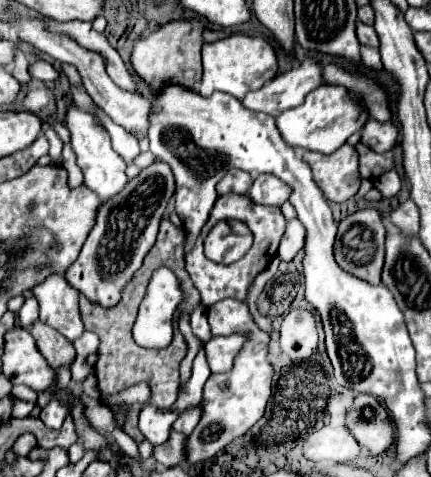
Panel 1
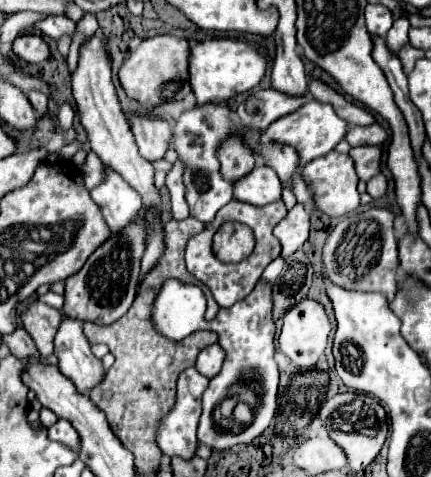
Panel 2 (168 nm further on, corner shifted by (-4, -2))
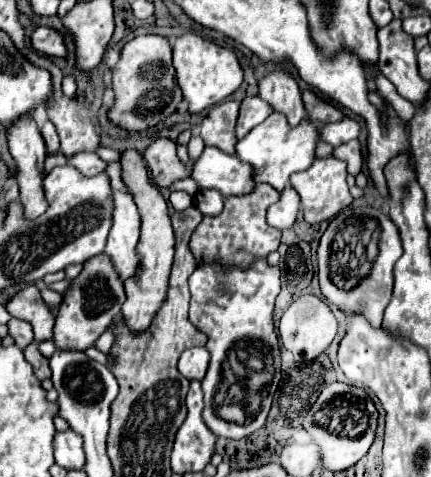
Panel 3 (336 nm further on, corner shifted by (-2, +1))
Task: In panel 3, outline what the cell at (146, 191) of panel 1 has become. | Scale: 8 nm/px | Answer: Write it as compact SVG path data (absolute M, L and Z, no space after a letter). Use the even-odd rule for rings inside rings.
M98 254L90 262L84 262L84 270L74 278L72 288L66 292L60 304L54 324L54 346L58 350L78 350L78 352L84 352L86 348L94 346L94 342L108 328L114 316L120 314L122 304L124 304L124 284L118 278L112 262L104 254Z

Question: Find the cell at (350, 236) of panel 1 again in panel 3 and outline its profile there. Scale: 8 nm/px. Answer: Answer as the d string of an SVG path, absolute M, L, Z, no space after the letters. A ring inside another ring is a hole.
M372 206L346 208L336 214L318 246L318 280L326 300L336 304L346 316L362 314L376 328L392 296L394 264L402 256L402 242L394 222Z

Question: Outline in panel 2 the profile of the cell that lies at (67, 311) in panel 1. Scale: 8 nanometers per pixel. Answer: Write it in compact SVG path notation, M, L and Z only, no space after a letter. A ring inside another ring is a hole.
M64 311L54 337L54 355L60 359L60 373L72 379L80 393L88 393L104 379L102 363L90 351L90 343L82 331L82 321L68 317Z

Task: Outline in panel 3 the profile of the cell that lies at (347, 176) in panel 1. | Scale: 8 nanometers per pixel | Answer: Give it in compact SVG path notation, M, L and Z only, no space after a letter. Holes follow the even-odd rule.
M334 156L314 160L314 164L308 170L294 174L290 178L290 184L300 196L304 220L308 224L320 224L324 220L330 220L332 216L336 216L338 212L342 212L344 208L348 208L352 204L352 196L350 196L348 184L346 184L346 162L342 162Z

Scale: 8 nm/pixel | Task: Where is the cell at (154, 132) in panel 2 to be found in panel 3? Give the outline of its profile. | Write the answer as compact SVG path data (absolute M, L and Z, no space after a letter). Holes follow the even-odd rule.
M158 138L146 148L144 154L150 170L152 170L152 182L162 190L170 188L174 182L184 180L190 176L190 168L180 162L176 156L176 144L168 138Z

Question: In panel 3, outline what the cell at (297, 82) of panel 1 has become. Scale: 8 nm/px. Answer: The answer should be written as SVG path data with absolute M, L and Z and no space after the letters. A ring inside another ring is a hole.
M248 96L242 100L240 106L240 116L238 116L238 124L236 124L236 138L244 138L254 126L258 126L260 122L264 122L270 114L270 106L260 100L258 96Z

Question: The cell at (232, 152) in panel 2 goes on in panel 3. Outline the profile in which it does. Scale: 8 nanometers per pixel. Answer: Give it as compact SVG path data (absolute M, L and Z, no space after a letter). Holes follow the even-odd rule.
M232 100L226 104L214 106L208 116L202 120L202 140L206 146L216 146L226 154L234 154L236 146L236 136L234 136L234 126L238 118L238 108L240 102Z

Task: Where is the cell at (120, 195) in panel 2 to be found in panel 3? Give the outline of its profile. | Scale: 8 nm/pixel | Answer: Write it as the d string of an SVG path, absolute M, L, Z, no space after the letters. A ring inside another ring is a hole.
M114 192L114 218L104 254L112 260L120 280L128 280L140 266L136 252L140 238L140 214L130 194Z

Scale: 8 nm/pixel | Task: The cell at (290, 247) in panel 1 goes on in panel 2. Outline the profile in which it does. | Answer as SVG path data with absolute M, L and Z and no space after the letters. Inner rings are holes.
M296 203L288 211L288 215L274 227L274 235L282 245L282 255L292 255L298 249L302 249L302 245L308 239L308 231L310 231L310 215L304 209L304 205Z

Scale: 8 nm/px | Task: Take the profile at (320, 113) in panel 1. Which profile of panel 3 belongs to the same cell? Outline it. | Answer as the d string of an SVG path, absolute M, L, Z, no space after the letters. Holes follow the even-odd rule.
M270 114L262 124L252 128L236 144L236 156L242 162L252 164L256 182L268 182L280 192L288 184L288 180L294 172L302 172L302 170L310 168L310 164L316 158L314 156L316 144L318 144L318 128L310 120L302 120L302 124L298 124L296 128L290 128L286 116Z

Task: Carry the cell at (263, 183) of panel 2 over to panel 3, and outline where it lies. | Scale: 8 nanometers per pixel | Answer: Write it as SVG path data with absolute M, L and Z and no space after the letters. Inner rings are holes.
M206 146L200 158L194 160L192 178L200 188L216 188L224 196L248 194L256 186L250 164L240 164L236 156L214 146Z

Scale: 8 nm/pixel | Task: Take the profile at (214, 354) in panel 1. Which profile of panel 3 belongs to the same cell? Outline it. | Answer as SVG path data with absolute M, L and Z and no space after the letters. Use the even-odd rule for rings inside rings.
M190 348L178 360L178 372L188 380L202 380L210 362L206 348Z

